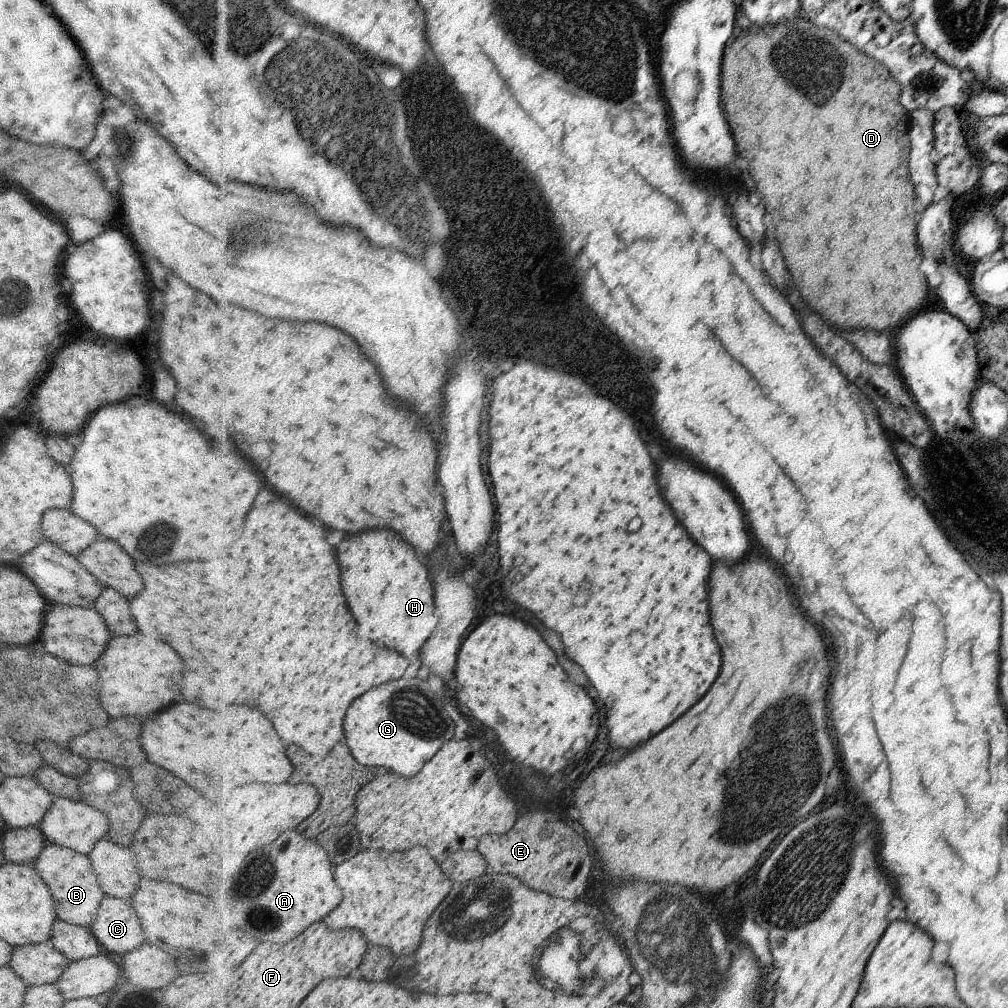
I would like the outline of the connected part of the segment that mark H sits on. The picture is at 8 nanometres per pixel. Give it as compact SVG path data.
M366 532L366 536L352 536L340 546L340 562L344 568L344 588L348 602L358 618L360 639L386 644L404 656L420 656L440 618L436 616L436 588L428 566L420 560L416 548L396 532Z

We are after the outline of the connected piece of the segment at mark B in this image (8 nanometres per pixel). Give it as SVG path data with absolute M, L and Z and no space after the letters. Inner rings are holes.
M47 843L32 865L50 888L57 919L88 928L94 922L100 902L105 897L92 870L89 855L76 852L70 847Z

